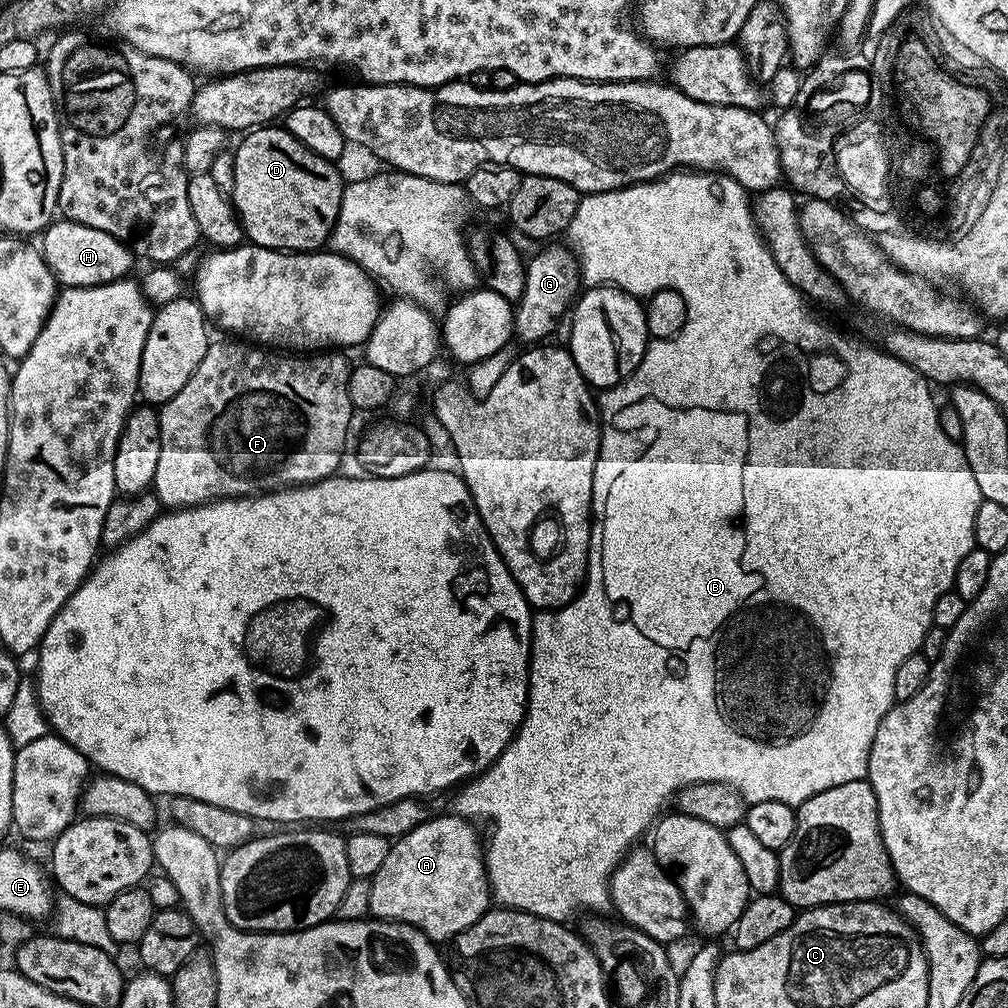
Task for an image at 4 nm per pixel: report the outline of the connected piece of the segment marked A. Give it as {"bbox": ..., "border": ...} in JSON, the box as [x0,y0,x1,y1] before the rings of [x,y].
{"bbox":[368,815,490,942],"border":[[[433,815],[422,826],[414,826],[405,836],[391,841],[386,859],[378,874],[371,876],[368,911],[375,919],[393,920],[396,924],[412,924],[427,934],[433,942],[451,942],[462,930],[474,926],[478,918],[490,908],[488,873],[484,870],[482,836],[476,833],[477,825],[463,816]]]}

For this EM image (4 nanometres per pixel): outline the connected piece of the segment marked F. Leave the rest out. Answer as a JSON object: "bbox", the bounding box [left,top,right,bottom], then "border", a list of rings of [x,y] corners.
{"bbox":[154,338,354,509],"border":[[[236,338],[224,339],[228,340],[220,340],[217,344],[216,341],[209,343],[206,358],[202,358],[202,362],[198,362],[198,370],[190,374],[190,382],[186,382],[186,386],[182,386],[182,390],[178,390],[178,394],[174,394],[174,398],[170,398],[170,402],[159,409],[160,449],[154,491],[165,509],[193,508],[196,504],[209,504],[212,500],[238,496],[259,496],[261,492],[277,492],[279,488],[313,484],[341,471],[340,459],[344,456],[344,443],[348,440],[348,427],[351,426],[354,415],[348,393],[350,363],[344,357],[347,355],[336,350],[328,350],[323,354],[281,354]]]}

